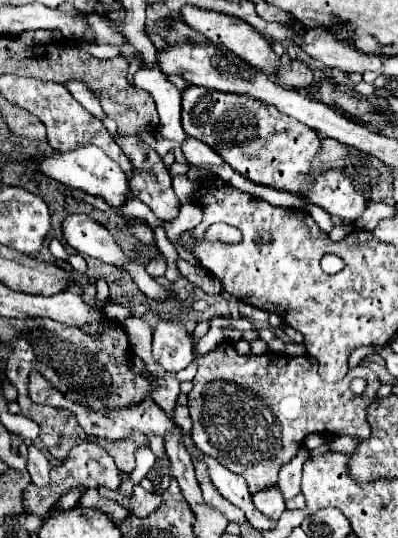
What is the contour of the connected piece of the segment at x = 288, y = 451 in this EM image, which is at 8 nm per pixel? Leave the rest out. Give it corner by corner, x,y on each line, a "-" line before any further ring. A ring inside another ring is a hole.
228,339
216,345
216,349
208,351
206,355
196,353
194,361
198,363
198,373
192,381
194,387
188,393
188,409
194,423
192,441
202,453
214,457
216,461
222,461
222,465
226,465
232,473
242,475
252,495
262,489
274,487
278,483
280,467
294,459
294,455
302,447
304,437
310,433
348,435
358,441
364,441
370,437
370,425
366,421
366,405
374,401
380,381
376,373
366,365
358,365
350,369
348,375
338,383
326,383
318,375
318,361
310,355
300,355
300,357
276,353
264,353
258,357
238,355
232,341
-
354,377
362,377
368,383
362,395
354,395
348,389

